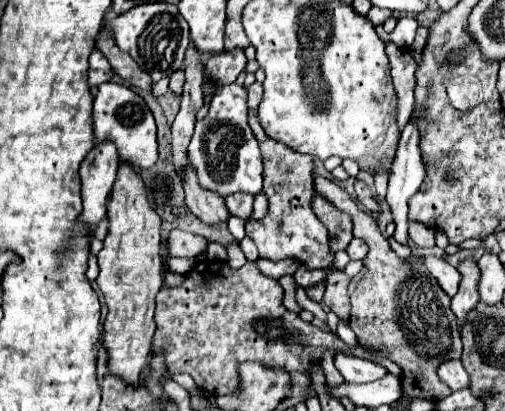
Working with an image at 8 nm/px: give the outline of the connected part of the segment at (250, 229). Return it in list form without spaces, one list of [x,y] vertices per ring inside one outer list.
[[[249,110],[249,126],[259,140],[259,148],[263,154],[263,192],[269,198],[269,212],[261,220],[247,220],[247,234],[253,238],[255,246],[259,248],[261,258],[281,260],[281,258],[297,258],[307,268],[327,268],[331,266],[333,254],[329,250],[329,232],[317,220],[311,210],[311,198],[315,196],[313,188],[313,158],[293,148],[279,144],[277,140],[269,138],[259,120],[257,110]]]

